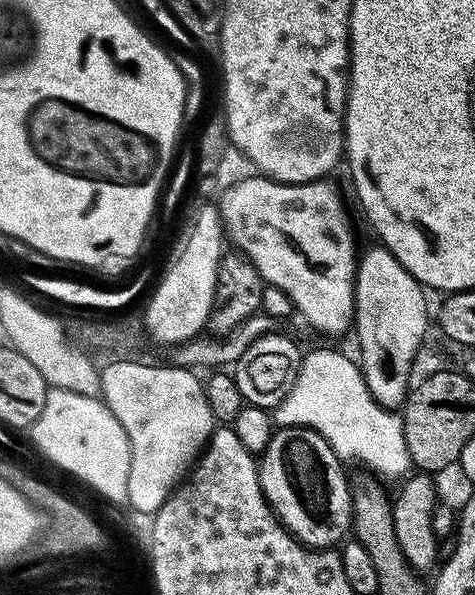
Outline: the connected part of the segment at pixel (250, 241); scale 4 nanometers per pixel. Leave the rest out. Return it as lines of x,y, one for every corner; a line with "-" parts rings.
255,173
247,180
239,181
236,185
221,192
222,200
217,200
216,206
222,212
222,225
225,234
235,243
233,245
239,252
250,260
262,278
263,284
275,287
284,292
294,302
297,314
303,315
312,326
326,335
342,335
351,330
354,322
354,279
357,277
357,267
360,247
354,244
354,227
350,224
350,215
346,212
346,203
342,195
330,184
329,178
317,179
311,183
277,183
275,179
268,179
261,173

